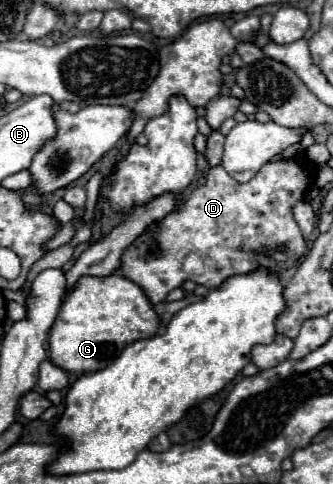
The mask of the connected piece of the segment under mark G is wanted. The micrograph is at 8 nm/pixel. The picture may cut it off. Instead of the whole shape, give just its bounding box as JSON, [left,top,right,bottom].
[49,274,159,372]

